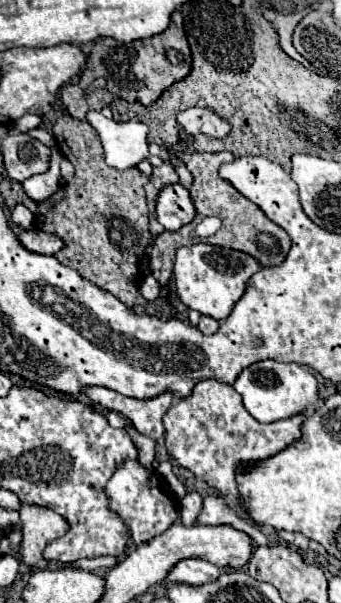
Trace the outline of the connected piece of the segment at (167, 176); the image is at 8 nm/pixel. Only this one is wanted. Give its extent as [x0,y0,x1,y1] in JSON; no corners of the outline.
[153,162,179,190]

